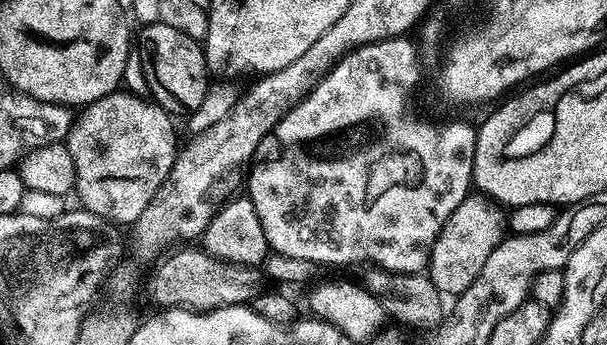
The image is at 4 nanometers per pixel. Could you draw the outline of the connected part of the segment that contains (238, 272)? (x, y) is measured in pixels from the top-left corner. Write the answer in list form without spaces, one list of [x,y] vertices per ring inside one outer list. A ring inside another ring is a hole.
[[[193,246],[182,248],[185,248],[182,252],[174,251],[169,254],[174,256],[166,255],[160,261],[161,269],[153,280],[157,288],[163,287],[164,284],[173,284],[174,290],[177,291],[176,307],[209,312],[212,308],[229,308],[232,304],[248,305],[256,296],[267,292],[267,276],[264,271],[253,266],[240,266],[228,264],[225,260],[216,260],[204,250],[196,252]]]

